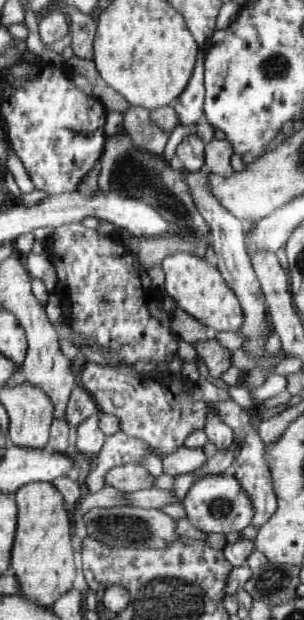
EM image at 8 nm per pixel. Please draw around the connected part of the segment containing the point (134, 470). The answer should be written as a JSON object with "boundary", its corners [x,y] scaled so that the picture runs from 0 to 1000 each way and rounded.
{"boundary":[[[454,745],[378,752],[342,768],[345,781],[411,795],[510,785],[510,776],[513,769]]]}

